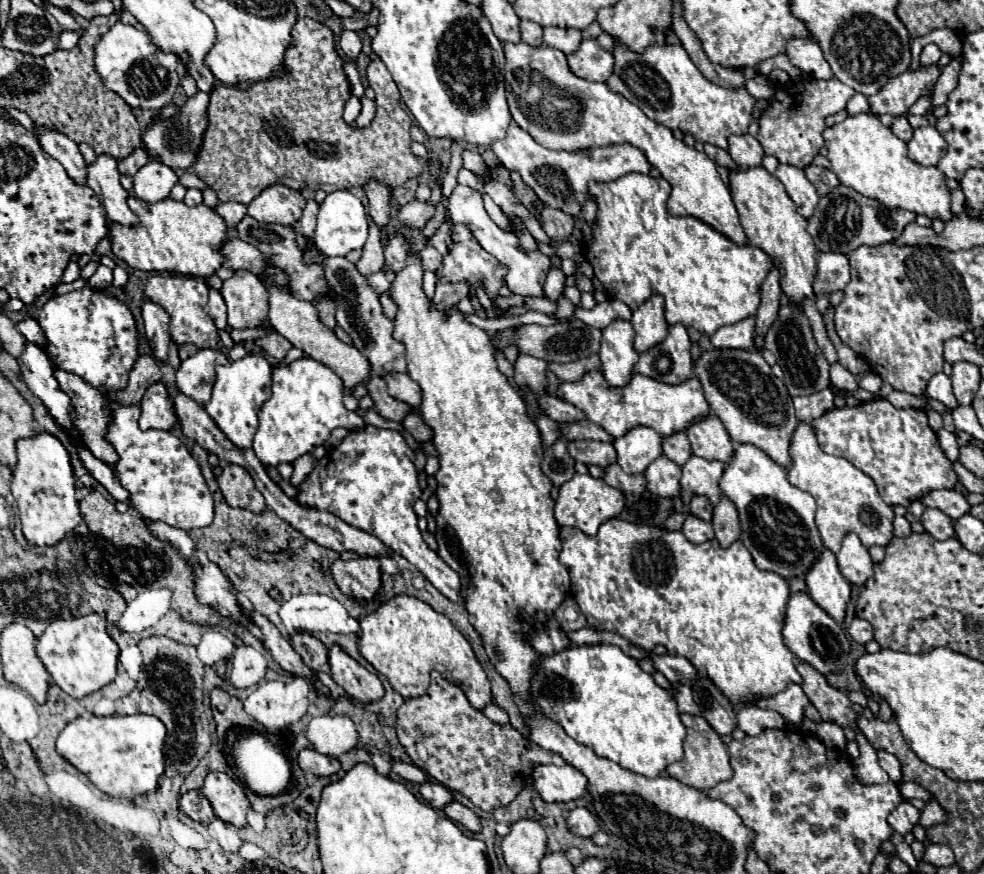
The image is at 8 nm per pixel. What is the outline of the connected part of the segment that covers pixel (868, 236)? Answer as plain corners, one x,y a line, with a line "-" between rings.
838,184
828,196
822,196
814,214
808,218
808,234
814,240
818,252
840,252
850,254
852,250
864,246
882,246
896,240
906,224
914,222
918,214
902,208
886,208
874,198
866,198
850,186

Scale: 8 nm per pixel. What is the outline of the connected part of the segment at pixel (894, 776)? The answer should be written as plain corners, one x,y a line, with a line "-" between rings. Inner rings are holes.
878,750
878,758
880,758
880,766
888,772
890,780
896,782
896,784
900,784
902,782
902,768
900,768
898,758
892,756
892,754
888,754
888,752
884,752
884,750

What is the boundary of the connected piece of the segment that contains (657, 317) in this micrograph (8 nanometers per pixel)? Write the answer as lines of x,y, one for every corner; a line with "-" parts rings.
654,294
632,314
632,326
636,332
634,348
636,352
646,352
648,348
660,344
668,334
668,324
664,320
664,298

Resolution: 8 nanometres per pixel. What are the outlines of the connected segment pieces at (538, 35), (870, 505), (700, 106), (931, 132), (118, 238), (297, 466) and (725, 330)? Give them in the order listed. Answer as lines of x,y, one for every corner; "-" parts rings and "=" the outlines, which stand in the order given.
520,20
520,34
522,34
522,42
530,46
542,44
542,26
532,20
=
800,422
796,426
790,442
790,458
792,458
792,464
788,466
788,474
786,474
788,482
800,490
810,492
812,498
816,500
816,506
818,506
816,526
828,550
836,554
840,550
842,538
848,532
856,532
866,548
874,544
886,546
888,540
892,540
894,512
884,500
880,500
880,494
876,492
872,478
868,478
848,460
826,454
816,440
816,428
812,424
=
616,40
614,44
614,70
608,78
608,88
632,104
636,104
650,120
664,124
666,128
674,130
680,128
684,134
692,134
700,142
710,142
714,146
726,148
726,136
730,134
746,134
748,124
754,120
754,106
756,98
748,94
746,88
724,88
716,86
708,78
702,76
702,72
694,66
694,62
688,58
686,50
680,44
662,44
662,46
648,46
642,54
636,54
628,50
622,42
=
920,126
914,130
912,140
908,142
908,158
922,166
934,166
946,148
946,140
934,126
=
134,194
128,196
128,206
138,216
138,224
124,226
108,222
108,232
114,256
122,258
130,268
176,272
186,276
192,274
200,278
208,278
220,268
222,256
218,248
226,240
228,232
224,220
212,208
208,208
206,204
190,208
184,202
172,198
150,204
136,198
=
304,454
294,462
294,474
290,478
290,484
300,484
300,480
304,480
304,476
308,476
308,472
312,470
314,464
314,456
312,454
=
748,316
736,324
722,326
712,334
712,346
716,348
756,348
756,316

